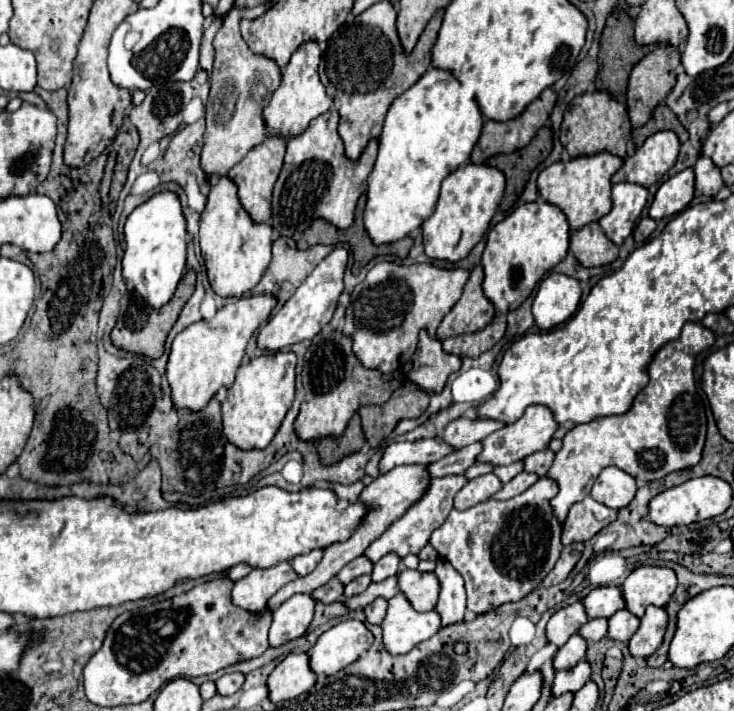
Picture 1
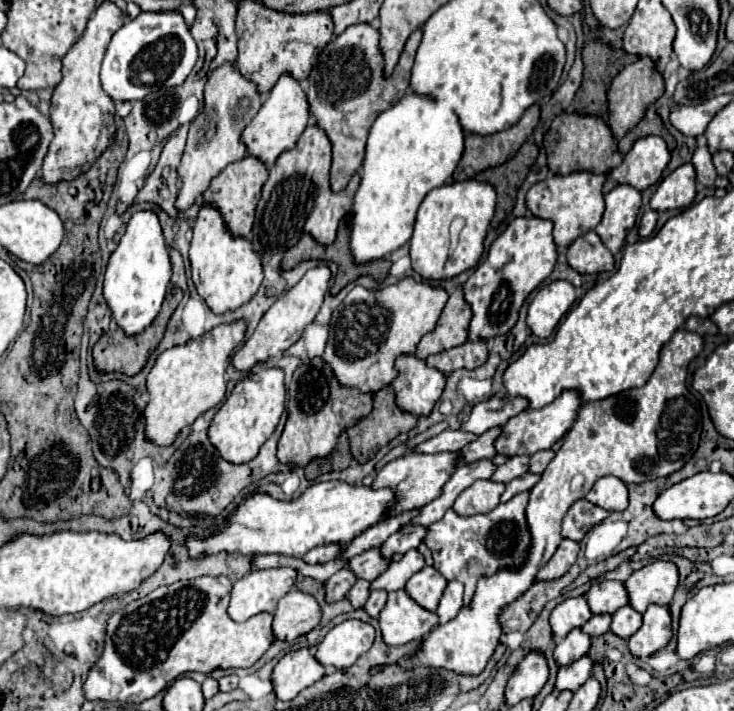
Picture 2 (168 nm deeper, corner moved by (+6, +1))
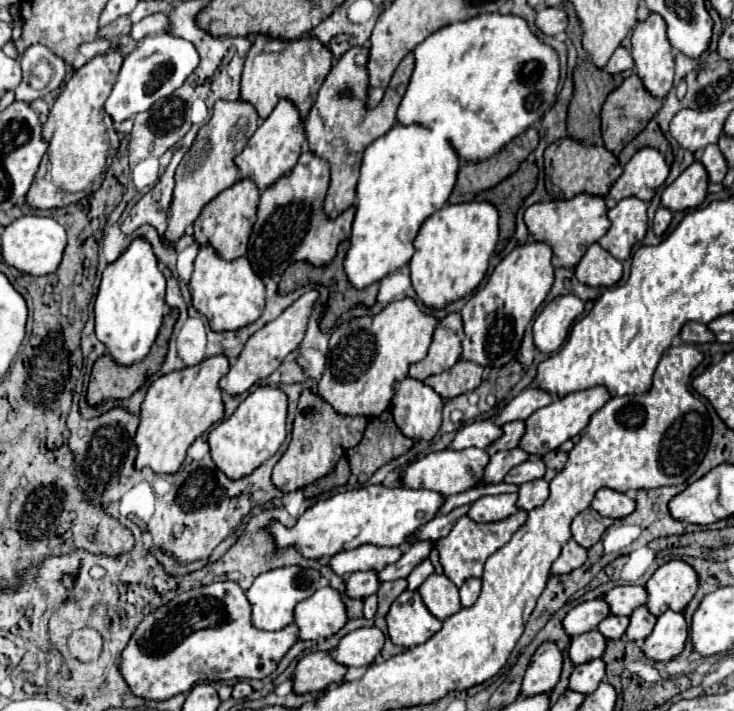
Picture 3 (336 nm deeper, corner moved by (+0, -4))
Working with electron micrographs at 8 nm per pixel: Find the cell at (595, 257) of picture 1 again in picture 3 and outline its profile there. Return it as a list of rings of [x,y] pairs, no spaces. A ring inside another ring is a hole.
[[[594,243],[574,269],[580,283],[590,287],[612,287],[622,279],[622,263]]]

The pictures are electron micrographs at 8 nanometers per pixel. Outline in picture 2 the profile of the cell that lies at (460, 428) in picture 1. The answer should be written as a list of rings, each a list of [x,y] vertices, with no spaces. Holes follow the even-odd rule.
[[[498,392],[492,398],[474,404],[468,420],[462,422],[460,430],[480,436],[490,428],[504,426],[512,416],[520,414],[524,408],[526,408],[526,400],[520,400],[520,398],[506,400],[506,396]]]

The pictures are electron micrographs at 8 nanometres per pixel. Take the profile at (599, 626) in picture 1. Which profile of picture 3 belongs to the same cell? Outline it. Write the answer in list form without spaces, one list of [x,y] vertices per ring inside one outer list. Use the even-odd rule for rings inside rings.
[[[608,615],[606,619],[600,621],[598,631],[606,637],[606,639],[620,639],[626,629],[628,629],[630,619],[628,617],[618,617],[618,615]]]

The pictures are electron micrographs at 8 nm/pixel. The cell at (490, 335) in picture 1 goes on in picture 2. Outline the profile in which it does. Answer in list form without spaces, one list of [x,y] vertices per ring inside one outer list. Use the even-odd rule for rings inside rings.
[[[478,340],[478,342],[466,342],[458,348],[450,348],[438,354],[432,354],[426,358],[428,366],[434,366],[438,370],[442,370],[444,374],[450,374],[452,370],[458,368],[478,368],[486,362],[488,358],[488,344],[486,340]]]

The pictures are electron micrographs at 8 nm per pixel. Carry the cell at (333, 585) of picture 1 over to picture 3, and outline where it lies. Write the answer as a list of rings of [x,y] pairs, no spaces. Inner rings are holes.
[[[356,571],[346,579],[346,593],[354,599],[364,599],[378,591],[378,575],[374,571]]]

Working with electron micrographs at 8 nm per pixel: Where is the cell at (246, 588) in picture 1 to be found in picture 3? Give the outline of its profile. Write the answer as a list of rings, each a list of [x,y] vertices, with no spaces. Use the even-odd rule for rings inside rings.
[[[282,567],[282,569],[272,569],[266,573],[260,573],[256,577],[256,581],[252,583],[252,587],[246,591],[248,601],[252,605],[252,623],[262,631],[280,631],[288,625],[292,625],[296,603],[308,599],[316,591],[318,573],[314,573],[314,575],[316,577],[312,577],[312,571],[310,571],[310,579],[308,579],[306,571],[302,567]]]

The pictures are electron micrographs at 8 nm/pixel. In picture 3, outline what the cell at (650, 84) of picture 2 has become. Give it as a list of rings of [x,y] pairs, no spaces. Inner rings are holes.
[[[630,75],[628,79],[624,79],[624,83],[612,91],[602,107],[602,113],[600,113],[600,119],[602,119],[602,141],[604,141],[604,147],[618,155],[626,143],[630,143],[646,125],[648,121],[654,117],[654,113],[660,109],[660,99],[652,97],[638,75]]]

